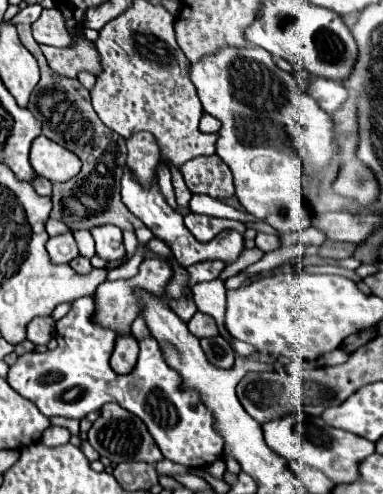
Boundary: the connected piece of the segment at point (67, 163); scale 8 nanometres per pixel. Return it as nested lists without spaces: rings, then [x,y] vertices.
[[[40,135],[30,147],[30,165],[38,175],[50,179],[52,183],[60,183],[78,175],[82,161],[72,151]]]

